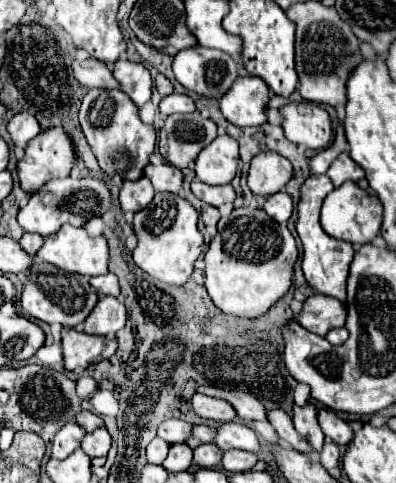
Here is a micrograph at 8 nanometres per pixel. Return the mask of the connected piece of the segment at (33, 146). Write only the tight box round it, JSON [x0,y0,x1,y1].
[17,128,77,192]

